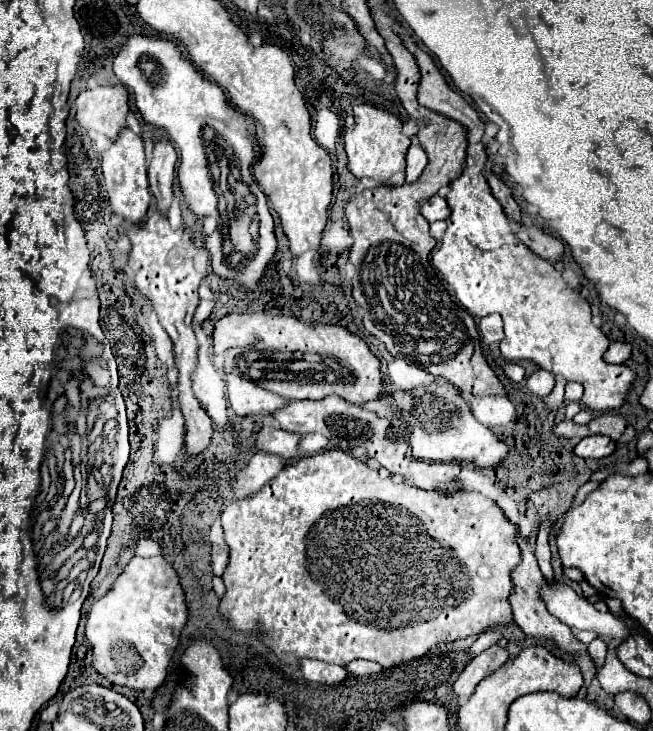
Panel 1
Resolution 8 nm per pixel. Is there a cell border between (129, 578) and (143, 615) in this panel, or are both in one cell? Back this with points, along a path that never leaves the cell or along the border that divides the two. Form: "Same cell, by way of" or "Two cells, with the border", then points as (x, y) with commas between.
Same cell, by way of (135, 597)

